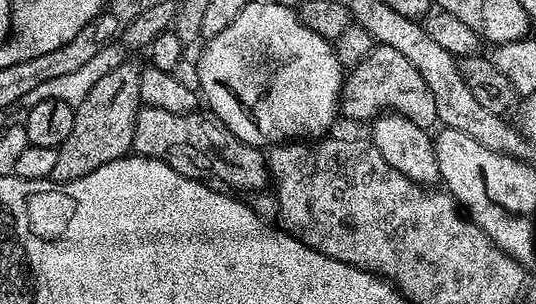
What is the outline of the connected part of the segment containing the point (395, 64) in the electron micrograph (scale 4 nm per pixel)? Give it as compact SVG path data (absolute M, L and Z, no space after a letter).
M376 45L371 54L350 71L343 84L341 110L355 122L363 122L366 118L374 120L384 112L403 114L425 131L430 131L431 125L439 122L437 100L433 100L429 84L421 80L421 72L417 72L417 68L413 68L397 48L381 45Z

